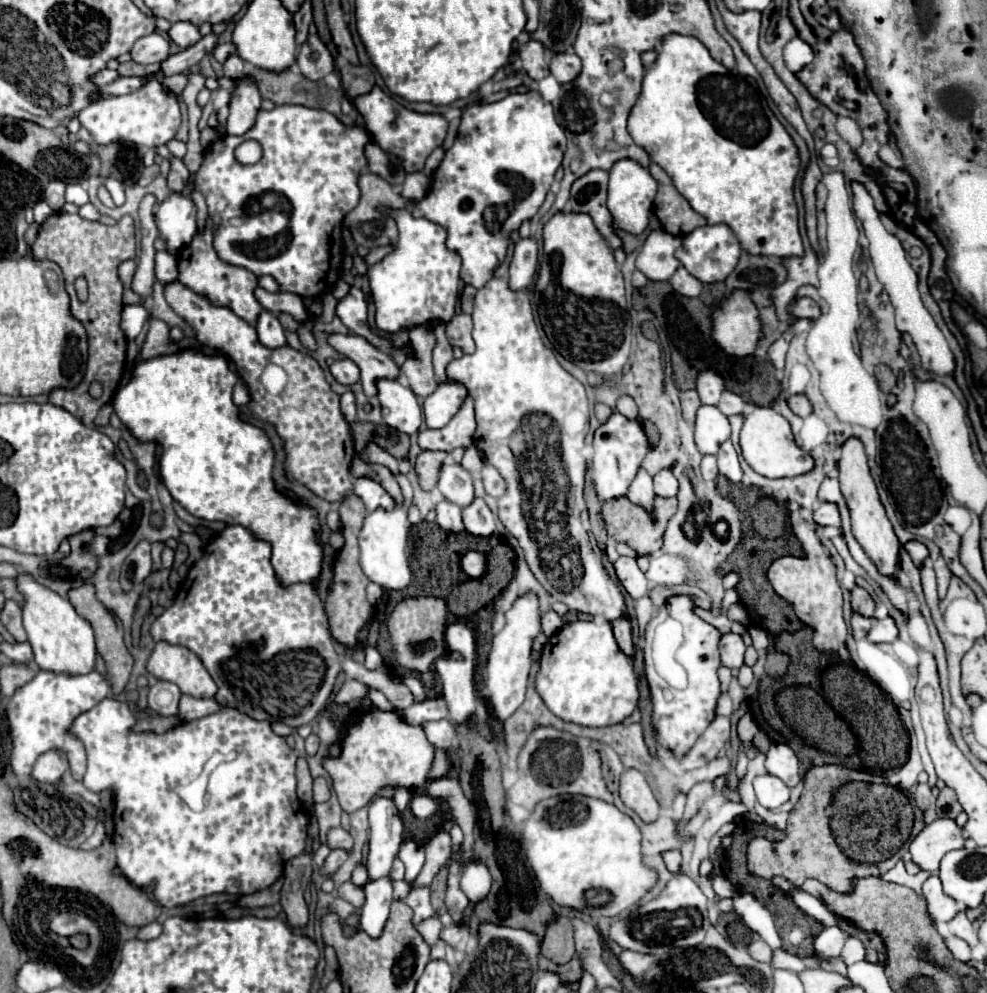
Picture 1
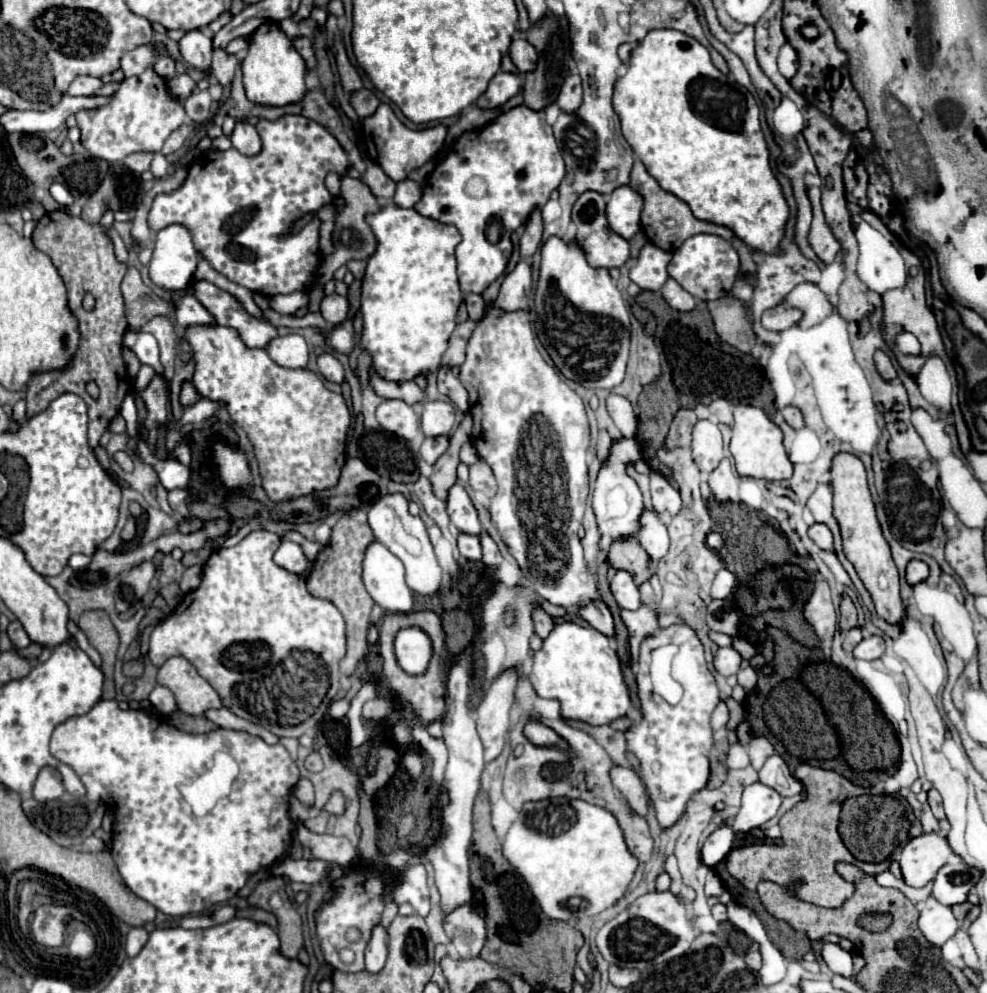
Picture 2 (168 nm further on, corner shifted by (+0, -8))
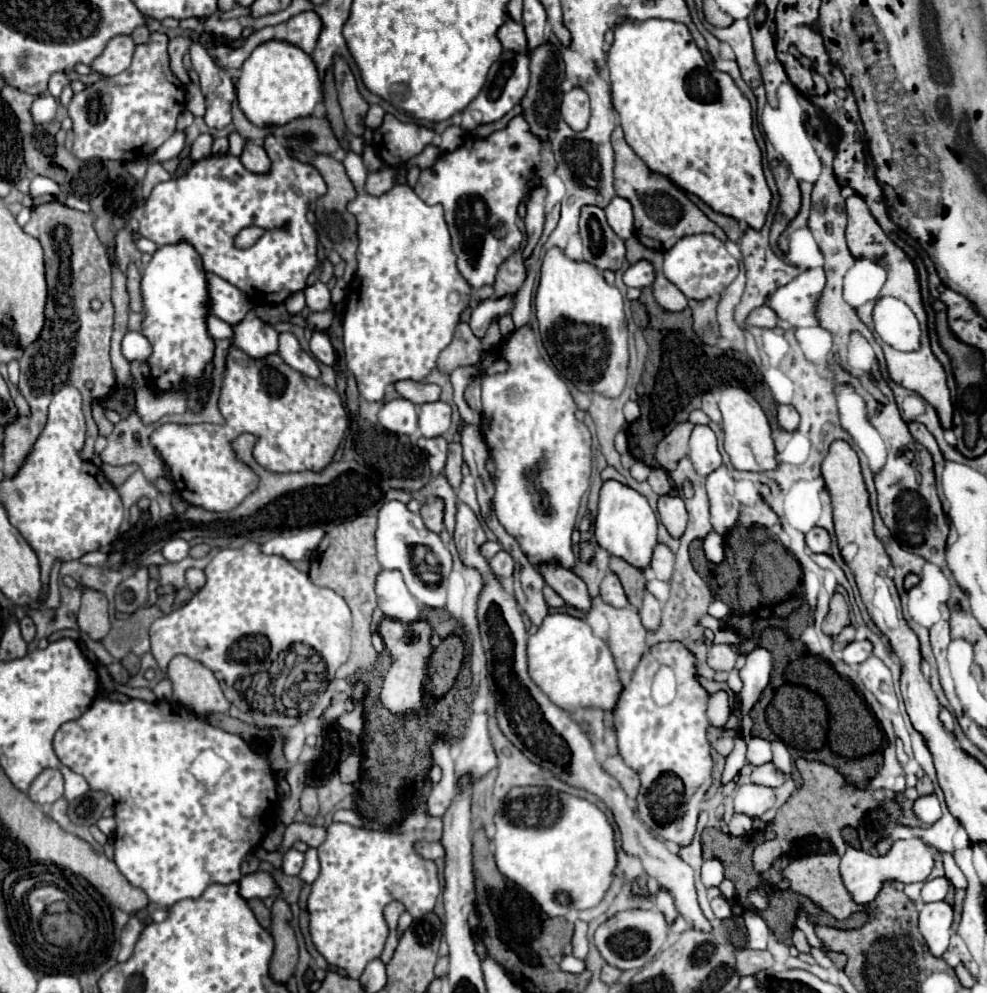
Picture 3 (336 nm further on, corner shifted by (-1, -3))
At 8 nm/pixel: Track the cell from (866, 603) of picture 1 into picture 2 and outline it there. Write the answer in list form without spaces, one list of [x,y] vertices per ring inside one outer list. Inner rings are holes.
[[[844,596],[842,604],[840,604],[840,628],[842,628],[842,634],[846,634],[850,628],[856,628],[856,626],[858,626],[858,610],[856,610],[852,598]]]

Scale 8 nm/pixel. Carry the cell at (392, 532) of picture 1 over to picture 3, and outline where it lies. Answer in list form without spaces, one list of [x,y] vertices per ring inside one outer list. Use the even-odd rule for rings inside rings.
[[[381,571],[377,577],[379,609],[387,619],[401,623],[415,623],[421,615],[421,607],[407,591],[399,571]]]

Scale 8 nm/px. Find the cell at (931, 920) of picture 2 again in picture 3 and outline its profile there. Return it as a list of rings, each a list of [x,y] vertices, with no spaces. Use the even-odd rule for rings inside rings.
[[[937,901],[923,905],[919,913],[919,931],[935,957],[941,957],[949,947],[951,923],[953,923],[953,909],[949,903]]]

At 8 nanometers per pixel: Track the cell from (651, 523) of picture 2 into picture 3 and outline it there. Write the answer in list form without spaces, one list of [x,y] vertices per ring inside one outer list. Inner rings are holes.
[[[657,545],[651,559],[651,571],[657,579],[669,581],[673,573],[673,553],[665,545]]]

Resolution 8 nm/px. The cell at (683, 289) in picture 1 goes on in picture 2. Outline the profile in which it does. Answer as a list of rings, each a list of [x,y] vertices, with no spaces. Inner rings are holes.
[[[668,278],[666,284],[662,286],[662,296],[674,310],[680,310],[680,312],[688,312],[696,306],[694,296],[682,290],[682,286],[678,286],[678,282],[674,282],[672,278]]]

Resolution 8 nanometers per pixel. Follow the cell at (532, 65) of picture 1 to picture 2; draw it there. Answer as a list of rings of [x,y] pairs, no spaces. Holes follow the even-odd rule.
[[[514,38],[512,46],[510,46],[510,58],[512,58],[514,66],[518,68],[518,72],[526,74],[526,72],[534,70],[538,54],[536,54],[534,46],[528,44],[524,38]]]

